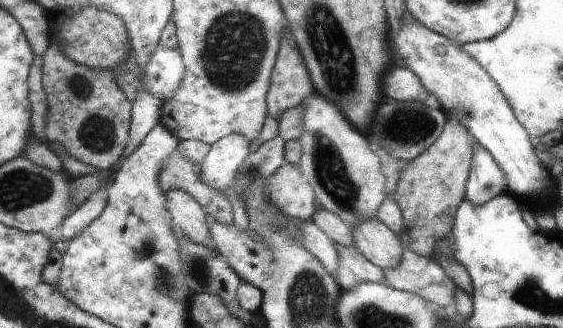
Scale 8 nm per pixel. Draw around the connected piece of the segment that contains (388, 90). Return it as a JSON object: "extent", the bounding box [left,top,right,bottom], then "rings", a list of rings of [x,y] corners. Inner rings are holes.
{"extent":[384,68,428,101],"rings":[[[390,68],[384,75],[384,95],[396,101],[424,100],[428,93],[419,76],[408,68]]]}

